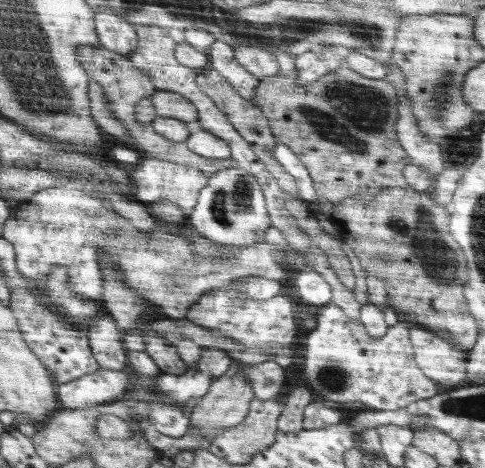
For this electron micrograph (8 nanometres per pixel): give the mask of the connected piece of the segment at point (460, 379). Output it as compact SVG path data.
M409 328L414 360L425 377L446 389L463 384L467 377L464 353L449 342L423 328Z

